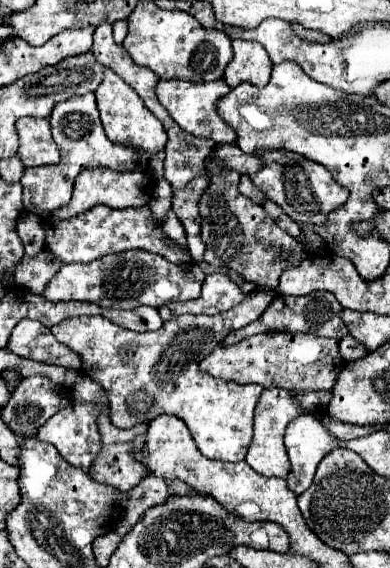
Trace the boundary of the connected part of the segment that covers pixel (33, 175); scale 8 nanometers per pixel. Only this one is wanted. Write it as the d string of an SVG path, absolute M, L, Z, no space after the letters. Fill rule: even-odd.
M95 93L71 97L67 101L57 103L53 113L49 115L49 121L51 121L51 129L53 129L53 139L59 145L61 161L57 165L25 169L25 173L21 177L21 185L23 185L23 205L25 205L25 211L29 211L29 213L47 217L51 211L65 207L71 199L75 177L83 169L109 167L115 171L145 171L149 167L147 153L143 155L137 149L129 149L127 145L117 145L107 139L101 119L99 119Z

